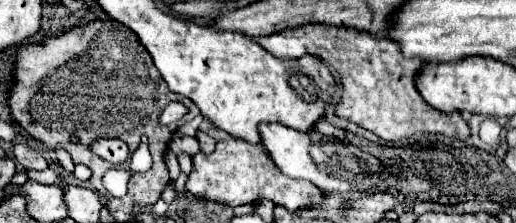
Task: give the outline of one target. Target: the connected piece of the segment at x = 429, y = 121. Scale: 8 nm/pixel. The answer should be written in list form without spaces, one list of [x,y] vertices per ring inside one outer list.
[[[304,24],[298,28],[286,28],[274,36],[256,38],[256,42],[268,52],[280,58],[298,58],[304,54],[314,54],[320,60],[334,66],[342,82],[342,98],[336,104],[336,116],[346,118],[374,134],[382,140],[408,138],[418,132],[444,134],[458,140],[470,138],[470,128],[458,112],[438,112],[422,100],[414,88],[414,72],[424,64],[420,58],[404,58],[400,46],[388,36],[376,38],[368,32],[358,32],[354,28],[334,28],[326,24]]]

